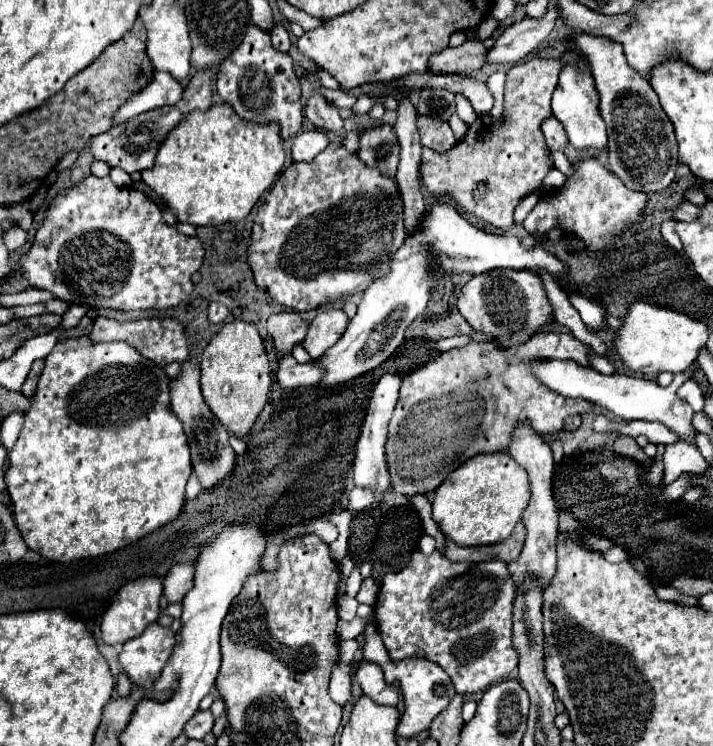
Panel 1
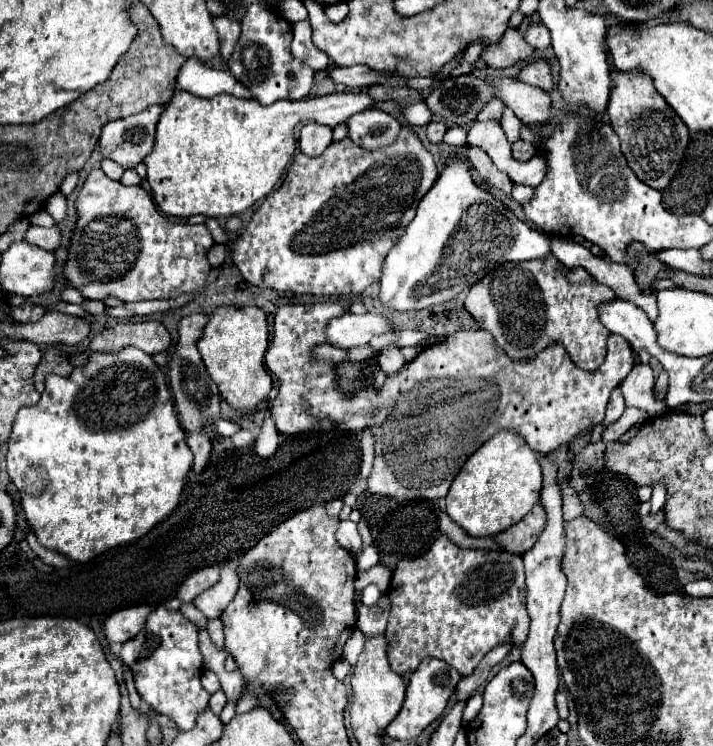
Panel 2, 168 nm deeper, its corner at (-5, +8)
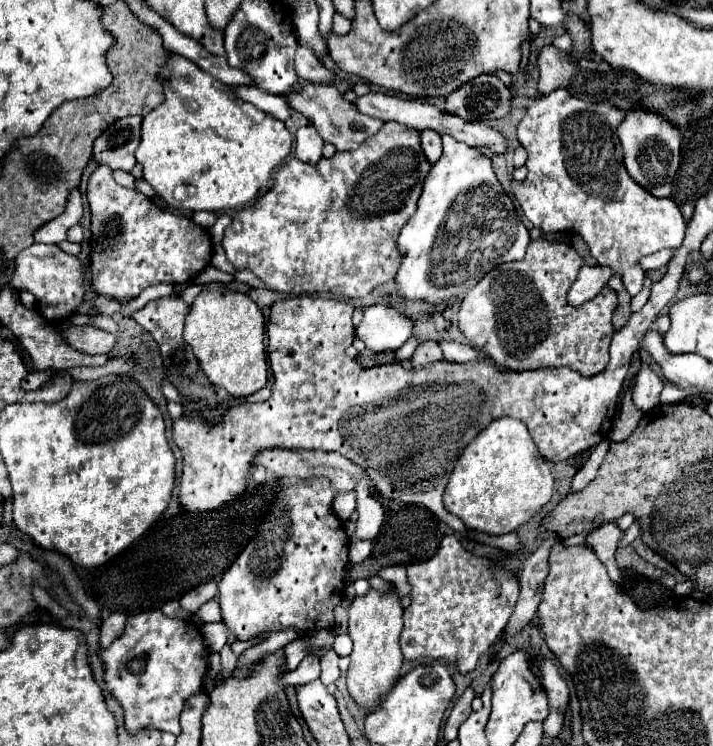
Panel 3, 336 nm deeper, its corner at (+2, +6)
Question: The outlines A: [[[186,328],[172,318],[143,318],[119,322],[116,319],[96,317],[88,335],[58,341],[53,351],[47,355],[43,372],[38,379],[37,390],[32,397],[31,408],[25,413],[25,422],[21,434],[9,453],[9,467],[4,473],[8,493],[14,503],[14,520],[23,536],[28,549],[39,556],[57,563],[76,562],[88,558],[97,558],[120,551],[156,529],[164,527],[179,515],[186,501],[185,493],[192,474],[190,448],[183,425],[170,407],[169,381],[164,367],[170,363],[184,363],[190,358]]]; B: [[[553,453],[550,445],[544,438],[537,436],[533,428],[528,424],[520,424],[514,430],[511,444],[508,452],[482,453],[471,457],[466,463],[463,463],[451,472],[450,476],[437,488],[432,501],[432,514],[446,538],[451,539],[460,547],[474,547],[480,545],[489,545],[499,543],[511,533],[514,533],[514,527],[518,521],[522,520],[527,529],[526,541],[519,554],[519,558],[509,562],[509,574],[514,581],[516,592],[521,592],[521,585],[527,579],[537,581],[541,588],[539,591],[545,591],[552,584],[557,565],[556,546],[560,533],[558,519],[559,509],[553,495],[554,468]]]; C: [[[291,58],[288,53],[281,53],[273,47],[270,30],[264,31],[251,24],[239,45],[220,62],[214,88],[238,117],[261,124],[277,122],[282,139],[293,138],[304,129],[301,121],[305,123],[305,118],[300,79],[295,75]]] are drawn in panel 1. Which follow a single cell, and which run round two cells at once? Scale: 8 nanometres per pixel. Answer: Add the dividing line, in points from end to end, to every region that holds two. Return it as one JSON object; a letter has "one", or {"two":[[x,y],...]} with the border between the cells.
{"A":{"two":[[88,335],[88,338],[94,343],[114,340],[128,342],[141,354],[163,368]]},"B":{"two":[[508,452],[527,474],[529,483],[530,498],[522,511],[522,519]]},"C":"one"}

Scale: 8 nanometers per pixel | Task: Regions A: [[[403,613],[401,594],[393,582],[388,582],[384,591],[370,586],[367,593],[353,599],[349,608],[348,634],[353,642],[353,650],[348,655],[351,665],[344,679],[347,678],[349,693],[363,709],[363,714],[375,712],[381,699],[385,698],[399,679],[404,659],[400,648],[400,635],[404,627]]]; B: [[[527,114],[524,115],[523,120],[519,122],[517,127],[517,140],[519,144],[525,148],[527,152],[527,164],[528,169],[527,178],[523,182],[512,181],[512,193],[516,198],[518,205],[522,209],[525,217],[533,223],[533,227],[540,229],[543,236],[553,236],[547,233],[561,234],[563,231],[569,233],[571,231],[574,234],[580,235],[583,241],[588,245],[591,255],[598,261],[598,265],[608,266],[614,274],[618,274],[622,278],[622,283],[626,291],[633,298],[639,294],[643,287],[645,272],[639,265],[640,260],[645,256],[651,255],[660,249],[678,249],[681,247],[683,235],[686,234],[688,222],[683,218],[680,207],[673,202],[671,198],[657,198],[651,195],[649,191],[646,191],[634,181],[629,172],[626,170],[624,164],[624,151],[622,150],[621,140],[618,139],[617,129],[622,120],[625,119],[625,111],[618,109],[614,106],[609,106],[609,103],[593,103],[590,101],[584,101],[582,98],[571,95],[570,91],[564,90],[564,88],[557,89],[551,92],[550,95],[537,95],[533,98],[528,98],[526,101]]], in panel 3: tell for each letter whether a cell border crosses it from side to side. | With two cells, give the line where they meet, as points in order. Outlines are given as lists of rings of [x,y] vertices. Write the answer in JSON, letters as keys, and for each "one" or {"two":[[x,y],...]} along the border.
{"A":"one","B":"one"}

